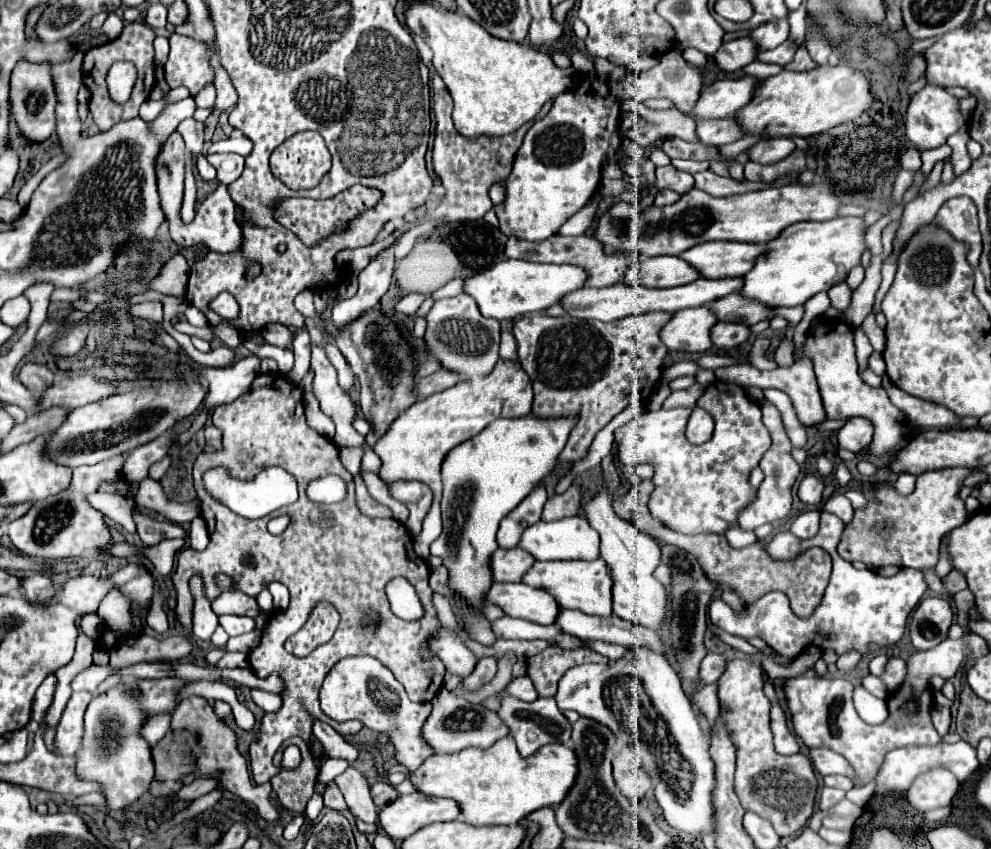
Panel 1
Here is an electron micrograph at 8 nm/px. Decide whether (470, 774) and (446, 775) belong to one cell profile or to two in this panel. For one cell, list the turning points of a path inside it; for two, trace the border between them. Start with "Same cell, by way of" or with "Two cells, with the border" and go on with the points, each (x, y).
Same cell, by way of (458, 775)

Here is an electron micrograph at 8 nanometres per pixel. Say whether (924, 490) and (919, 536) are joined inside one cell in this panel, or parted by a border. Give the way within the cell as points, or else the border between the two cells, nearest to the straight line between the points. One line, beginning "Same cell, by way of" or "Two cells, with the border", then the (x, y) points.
Same cell, by way of (926, 512)

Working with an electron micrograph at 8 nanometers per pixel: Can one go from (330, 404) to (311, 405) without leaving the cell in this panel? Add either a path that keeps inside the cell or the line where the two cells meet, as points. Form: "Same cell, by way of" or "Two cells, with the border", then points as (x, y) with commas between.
Two cells, with the border (311, 390), (319, 401), (321, 412), (325, 413), (335, 423), (336, 433), (333, 441)

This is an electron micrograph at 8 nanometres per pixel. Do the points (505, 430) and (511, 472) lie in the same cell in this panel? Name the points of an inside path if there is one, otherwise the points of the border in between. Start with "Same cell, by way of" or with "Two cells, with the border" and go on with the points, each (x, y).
Same cell, by way of (502, 450)

